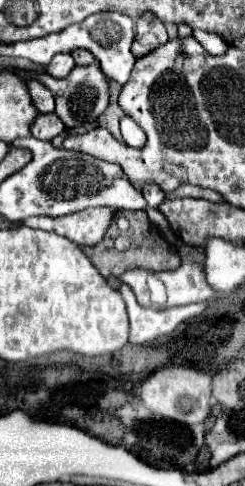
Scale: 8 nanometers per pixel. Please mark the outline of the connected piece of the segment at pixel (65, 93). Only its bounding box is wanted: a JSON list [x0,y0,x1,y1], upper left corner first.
[23,61,109,129]

